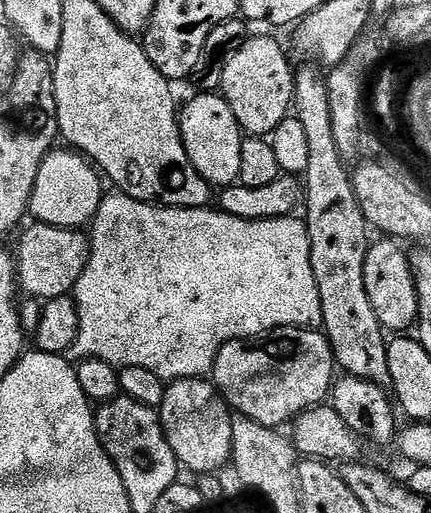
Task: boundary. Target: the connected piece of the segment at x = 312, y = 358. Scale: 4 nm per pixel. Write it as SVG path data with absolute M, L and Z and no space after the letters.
M277 328L261 338L238 338L226 342L217 352L213 385L234 413L249 416L249 420L257 420L257 424L283 428L287 421L288 425L305 411L324 405L328 401L336 377L335 357L330 344L327 343L326 334L318 329Z

